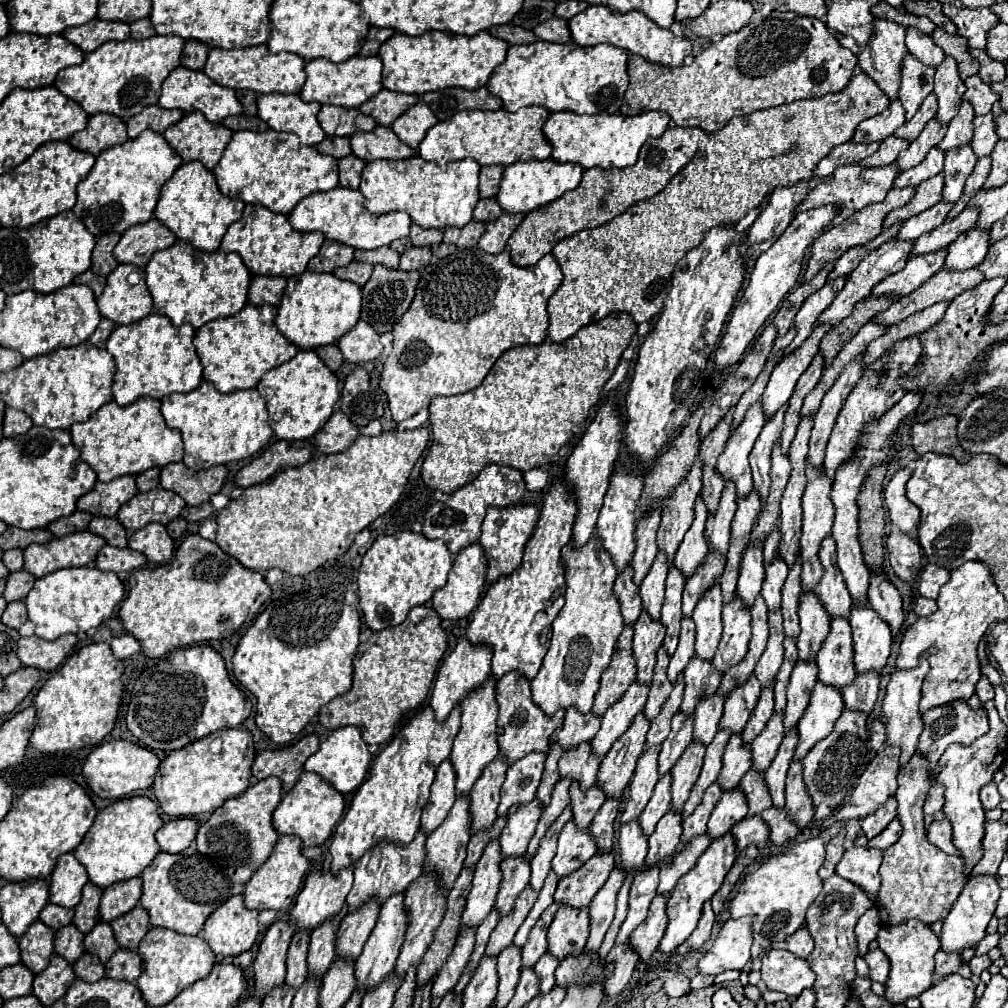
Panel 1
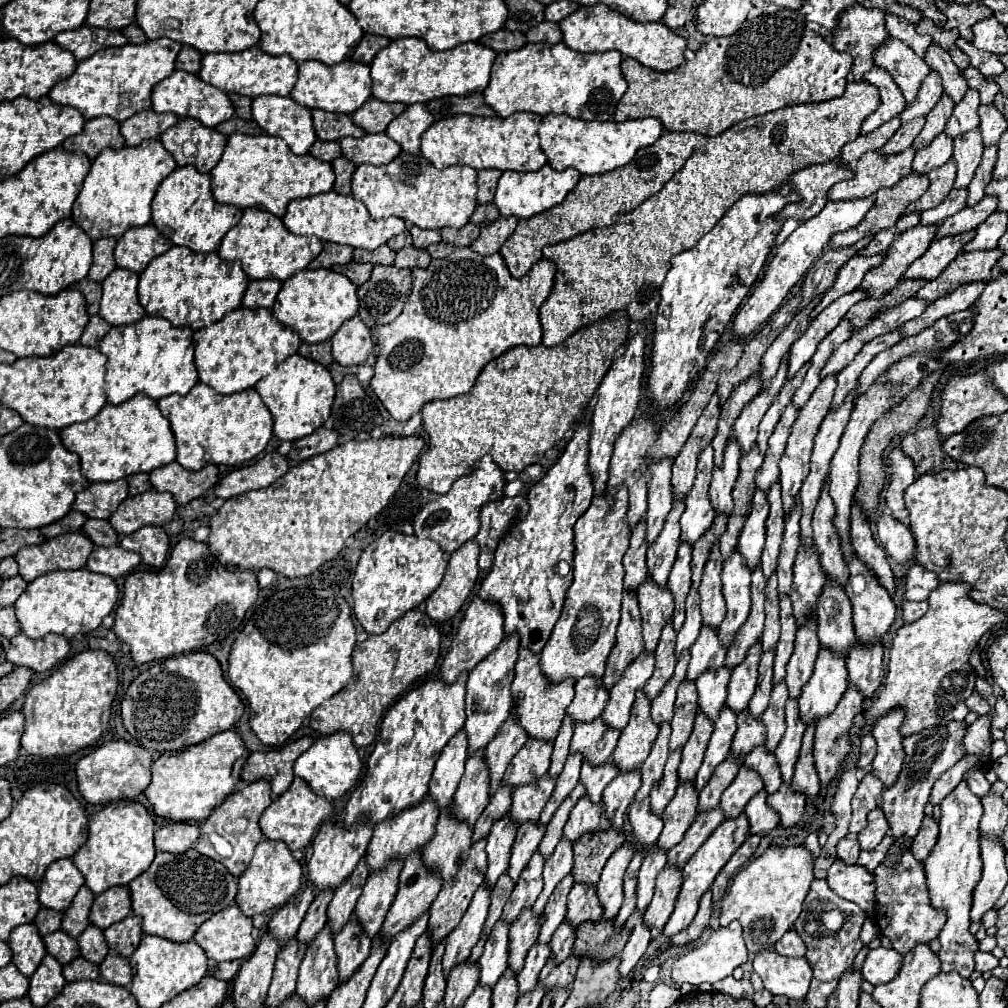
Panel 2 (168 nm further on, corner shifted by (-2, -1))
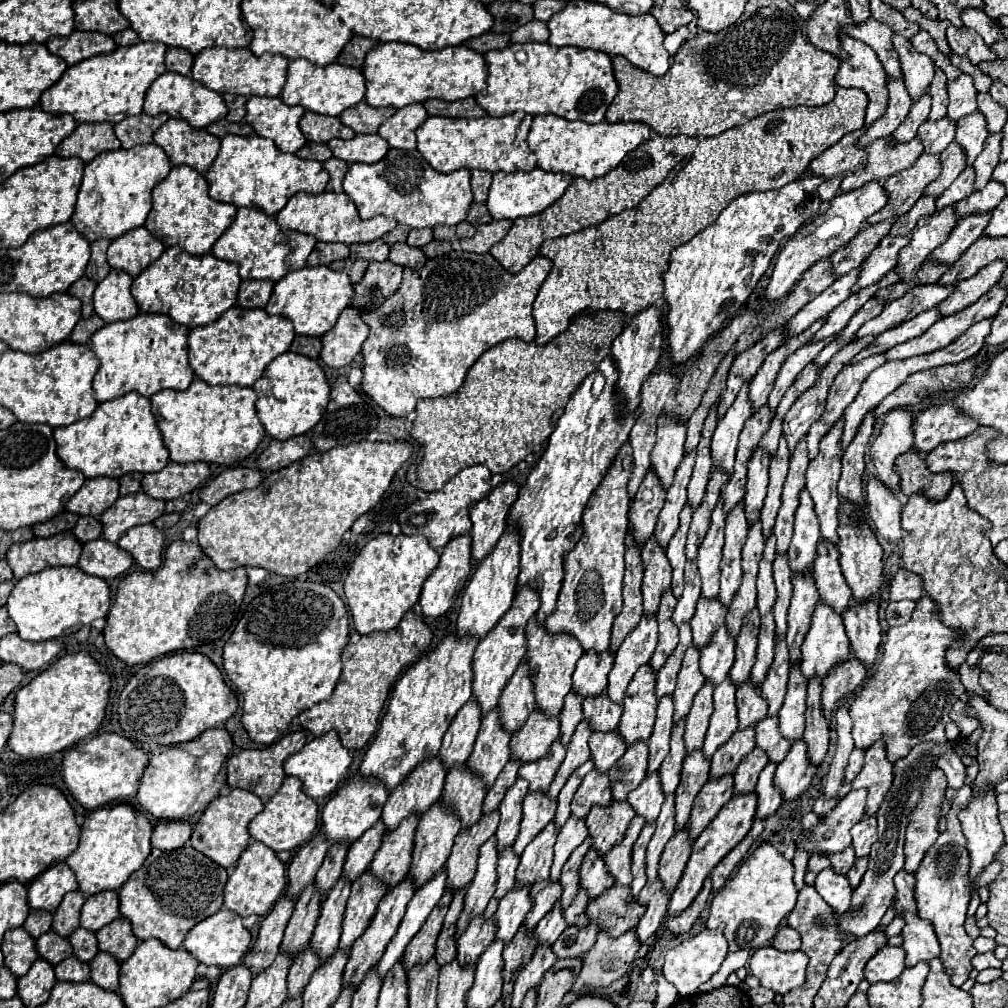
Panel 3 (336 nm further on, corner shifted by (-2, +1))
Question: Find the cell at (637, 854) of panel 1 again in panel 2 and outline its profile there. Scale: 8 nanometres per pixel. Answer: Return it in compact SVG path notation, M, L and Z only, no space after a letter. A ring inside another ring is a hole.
M632 801L628 809L628 821L632 825L632 843L638 847L652 847L662 831L662 819L650 813L650 801L636 803Z

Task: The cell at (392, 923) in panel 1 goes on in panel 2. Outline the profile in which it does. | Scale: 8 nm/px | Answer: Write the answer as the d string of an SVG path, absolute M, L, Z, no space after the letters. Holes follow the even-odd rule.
M410 857L410 861L404 861L396 899L378 933L384 945L390 945L398 933L414 925L424 913L428 913L442 887L438 885L438 877L430 877L430 873L426 873L426 869L418 865L418 861L420 857Z

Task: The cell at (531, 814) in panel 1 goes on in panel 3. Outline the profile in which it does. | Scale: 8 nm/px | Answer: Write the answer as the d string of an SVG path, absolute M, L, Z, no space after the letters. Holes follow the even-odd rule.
M560 737L552 743L550 751L532 763L524 763L518 769L518 777L530 781L530 791L548 791L558 767L562 765L562 759L566 755L566 747L560 743Z

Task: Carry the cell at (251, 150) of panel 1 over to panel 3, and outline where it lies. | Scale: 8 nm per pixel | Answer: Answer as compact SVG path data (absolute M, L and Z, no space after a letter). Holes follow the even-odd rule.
M226 135L222 139L216 161L206 173L206 181L210 187L210 197L214 201L232 203L236 207L254 207L266 211L266 215L276 215L298 191L314 195L322 193L328 185L328 175L322 163L282 153L278 151L278 147L274 147L274 141L270 139L258 135Z

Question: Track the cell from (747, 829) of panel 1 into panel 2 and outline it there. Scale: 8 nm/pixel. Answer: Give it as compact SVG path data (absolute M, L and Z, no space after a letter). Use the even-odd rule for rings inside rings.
M758 793L750 799L750 803L746 805L744 809L744 815L748 817L748 823L750 823L750 833L768 833L772 831L776 825L778 825L778 815L766 805L766 793Z

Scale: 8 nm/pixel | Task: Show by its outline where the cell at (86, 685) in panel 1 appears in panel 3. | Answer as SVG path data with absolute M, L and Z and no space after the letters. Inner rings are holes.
M70 653L56 659L48 669L44 669L16 693L14 727L8 737L8 747L24 757L42 757L72 747L74 743L92 735L100 727L108 705L108 691L110 691L110 675L90 655Z

